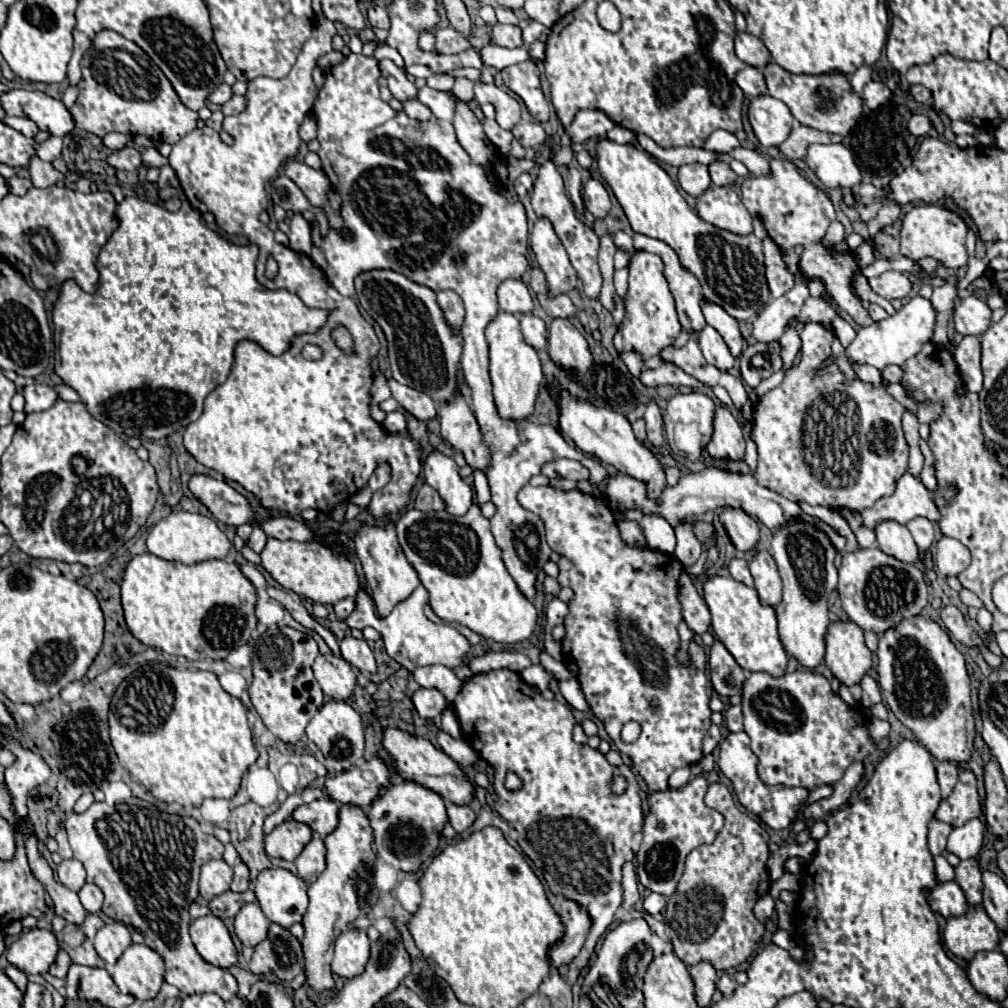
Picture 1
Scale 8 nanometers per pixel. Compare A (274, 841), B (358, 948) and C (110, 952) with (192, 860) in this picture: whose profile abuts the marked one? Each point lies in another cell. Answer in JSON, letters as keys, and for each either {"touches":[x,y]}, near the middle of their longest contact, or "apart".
{"A":"apart","B":"apart","C":{"touches":[120,921]}}

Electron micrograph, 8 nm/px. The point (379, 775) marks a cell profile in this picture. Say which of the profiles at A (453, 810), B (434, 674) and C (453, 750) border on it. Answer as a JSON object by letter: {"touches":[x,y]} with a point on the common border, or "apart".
{"A":"apart","B":"apart","C":"apart"}

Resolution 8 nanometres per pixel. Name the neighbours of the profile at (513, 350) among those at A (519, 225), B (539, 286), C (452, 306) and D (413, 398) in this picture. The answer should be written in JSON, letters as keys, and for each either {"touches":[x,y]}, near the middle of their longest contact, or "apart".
{"A":{"touches":[489,374]},"B":"apart","C":"apart","D":"apart"}

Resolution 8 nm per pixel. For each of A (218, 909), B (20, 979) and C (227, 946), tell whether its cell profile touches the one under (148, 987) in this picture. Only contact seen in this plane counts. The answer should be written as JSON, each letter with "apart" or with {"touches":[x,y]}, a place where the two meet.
{"A":"apart","B":"apart","C":"apart"}

